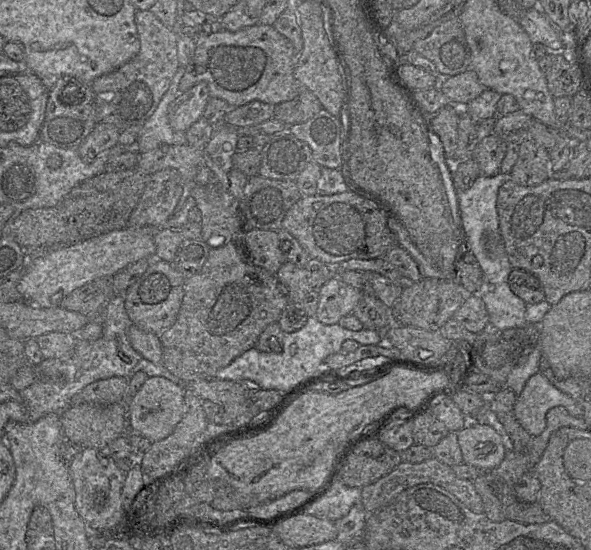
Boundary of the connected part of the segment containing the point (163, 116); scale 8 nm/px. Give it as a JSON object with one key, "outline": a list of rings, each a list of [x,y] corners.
{"outline":[[[179,66],[170,87],[163,95],[154,113],[146,120],[137,136],[139,153],[153,150],[161,145],[186,145],[184,132],[175,131],[169,124],[168,107],[179,95],[179,84],[186,68]]]}

